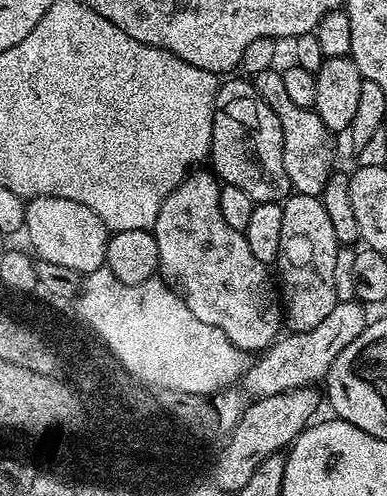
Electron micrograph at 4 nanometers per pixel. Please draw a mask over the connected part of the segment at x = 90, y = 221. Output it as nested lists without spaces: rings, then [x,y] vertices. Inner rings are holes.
[[[36,195],[24,204],[24,230],[32,242],[31,250],[39,258],[54,261],[54,265],[66,265],[66,269],[89,275],[105,266],[108,258],[109,229],[85,205],[77,201],[66,201],[66,197],[42,197]]]

